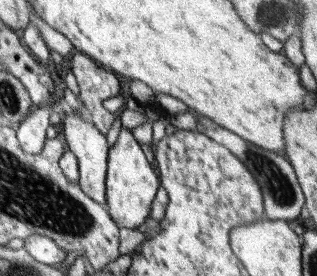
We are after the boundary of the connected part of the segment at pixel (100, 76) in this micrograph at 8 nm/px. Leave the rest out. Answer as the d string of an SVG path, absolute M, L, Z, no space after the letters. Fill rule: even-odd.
M75 50L69 67L80 88L79 100L85 115L104 135L114 126L116 117L103 104L120 94L120 82L113 71L107 71L87 54Z

